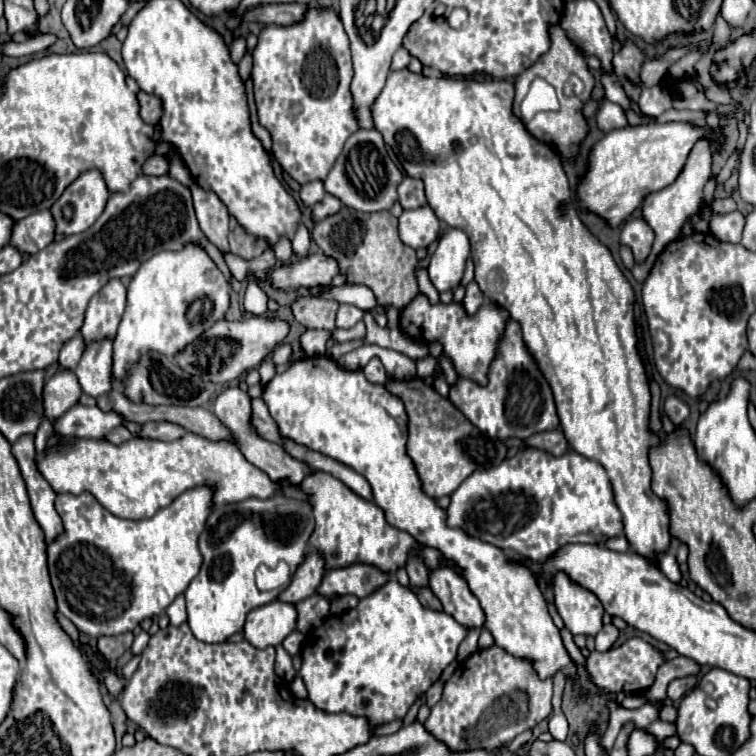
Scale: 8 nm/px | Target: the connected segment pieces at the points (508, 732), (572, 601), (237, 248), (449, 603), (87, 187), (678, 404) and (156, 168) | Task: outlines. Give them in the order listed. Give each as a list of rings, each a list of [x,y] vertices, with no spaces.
[[[498,646],[468,656],[444,684],[442,700],[426,720],[426,732],[452,752],[488,750],[496,752],[520,732],[534,728],[552,714],[552,680],[538,680],[530,662],[510,656]]]
[[[562,572],[554,576],[552,588],[556,598],[556,610],[574,636],[596,636],[602,630],[604,608],[590,590],[578,588],[578,584],[570,584],[570,580],[562,576]]]
[[[236,226],[230,234],[228,234],[228,240],[230,240],[230,252],[246,258],[246,260],[252,260],[256,256],[260,256],[264,250],[270,248],[268,240],[266,238],[258,238],[250,232],[246,232],[242,226]]]
[[[436,568],[430,572],[430,590],[442,602],[444,612],[450,614],[458,624],[466,626],[468,630],[484,626],[484,610],[462,576],[450,572],[450,568]]]
[[[98,170],[84,172],[50,208],[56,234],[80,234],[90,228],[104,212],[110,192]]]
[[[668,396],[668,398],[666,398],[664,410],[666,410],[668,418],[670,418],[676,426],[680,426],[680,422],[684,422],[684,420],[688,418],[688,414],[690,414],[688,406],[686,406],[680,398],[676,398],[676,396]]]
[[[152,156],[150,160],[146,160],[142,170],[144,170],[144,174],[150,174],[150,176],[162,176],[168,172],[168,168],[170,168],[170,164],[168,164],[166,156]]]

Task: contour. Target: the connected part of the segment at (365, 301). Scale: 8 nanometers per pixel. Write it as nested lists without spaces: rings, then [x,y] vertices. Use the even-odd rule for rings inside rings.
[[[350,284],[350,286],[338,286],[338,288],[314,288],[312,290],[314,294],[320,294],[324,298],[334,298],[342,304],[352,304],[352,306],[358,306],[360,310],[364,312],[370,312],[378,306],[374,294],[370,292],[370,288],[366,286],[358,286],[358,284]]]

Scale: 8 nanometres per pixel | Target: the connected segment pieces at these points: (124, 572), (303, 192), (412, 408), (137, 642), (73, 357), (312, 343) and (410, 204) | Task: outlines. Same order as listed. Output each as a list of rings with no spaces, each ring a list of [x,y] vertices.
[[[208,486],[192,488],[180,494],[170,506],[146,520],[118,518],[90,494],[56,494],[56,512],[62,518],[62,534],[48,546],[48,568],[58,610],[88,638],[118,636],[132,632],[144,618],[162,614],[170,602],[186,590],[186,584],[198,574],[202,554],[198,552],[198,532],[212,510],[212,490]]]
[[[316,180],[316,182],[310,182],[310,184],[304,184],[302,188],[300,188],[300,200],[302,200],[302,204],[304,206],[314,206],[318,200],[322,200],[322,196],[324,196],[326,192],[322,192],[322,182],[320,180]]]
[[[420,378],[412,380],[388,380],[386,388],[400,396],[408,412],[408,444],[406,452],[412,458],[422,482],[422,490],[430,498],[450,496],[474,468],[490,468],[506,458],[506,446],[502,440],[494,440],[480,432],[466,420],[466,416],[454,408],[452,402],[442,398],[434,388],[428,388]]]
[[[140,630],[138,634],[136,634],[136,638],[134,638],[134,642],[132,642],[132,654],[134,656],[138,656],[138,654],[142,654],[142,650],[146,648],[146,644],[148,644],[148,640],[150,640],[150,636],[148,636],[148,632],[144,632],[144,630]]]
[[[74,336],[72,340],[68,340],[64,344],[64,348],[60,350],[60,356],[58,356],[58,370],[74,370],[80,356],[84,354],[84,340],[80,336]]]
[[[306,330],[306,334],[300,336],[300,342],[308,356],[324,356],[324,348],[330,336],[330,330]]]
[[[404,176],[402,184],[398,186],[398,202],[402,204],[404,210],[424,206],[426,204],[426,196],[424,196],[424,184],[422,184],[422,180]]]

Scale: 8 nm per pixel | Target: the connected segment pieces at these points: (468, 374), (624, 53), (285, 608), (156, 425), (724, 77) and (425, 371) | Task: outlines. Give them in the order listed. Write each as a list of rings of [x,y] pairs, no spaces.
[[[416,294],[402,310],[400,310],[400,330],[410,336],[416,342],[438,342],[442,344],[444,356],[452,362],[456,374],[460,378],[468,378],[480,386],[486,386],[488,382],[488,368],[496,358],[498,344],[504,336],[504,326],[508,322],[510,314],[506,308],[502,308],[498,302],[488,302],[478,308],[476,314],[468,314],[462,306],[462,302],[436,302],[432,304],[426,294]]]
[[[626,42],[620,52],[614,54],[614,72],[618,76],[630,78],[636,86],[640,86],[640,66],[644,62],[644,54],[632,42]]]
[[[274,600],[248,612],[242,636],[254,648],[278,646],[294,630],[294,620],[296,620],[294,606]]]
[[[146,422],[140,428],[142,438],[152,438],[152,440],[178,440],[180,436],[184,436],[184,428],[178,428],[178,424],[170,424],[170,422]]]
[[[712,64],[712,68],[710,68],[710,76],[712,76],[712,78],[716,78],[716,80],[720,80],[720,82],[730,82],[730,80],[736,80],[736,78],[740,78],[742,74],[734,72],[732,68],[726,68],[726,66],[716,66],[716,64]]]
[[[428,356],[428,358],[424,358],[424,360],[418,360],[418,376],[420,378],[426,378],[426,376],[432,376],[432,372],[434,372],[434,364],[436,364],[436,360],[432,358],[432,356]]]

